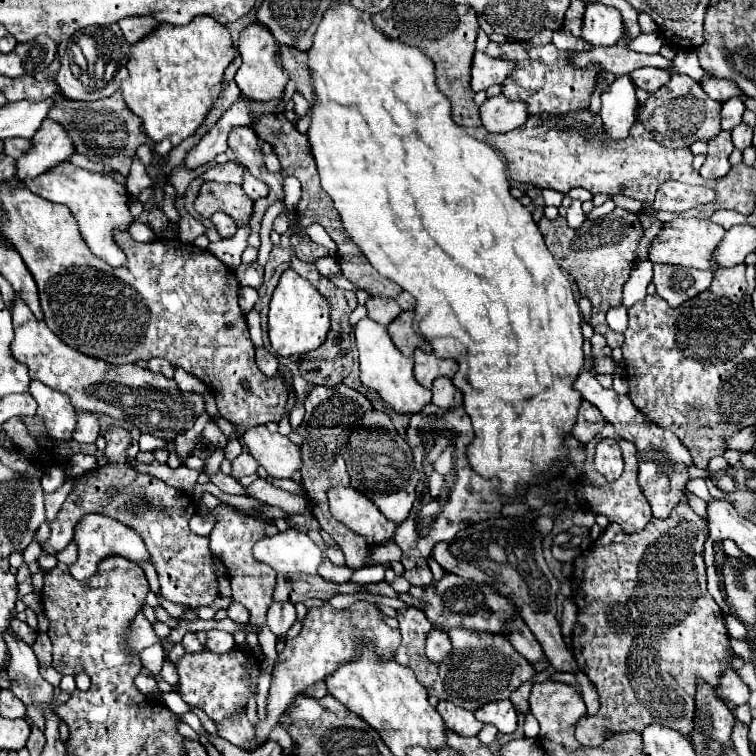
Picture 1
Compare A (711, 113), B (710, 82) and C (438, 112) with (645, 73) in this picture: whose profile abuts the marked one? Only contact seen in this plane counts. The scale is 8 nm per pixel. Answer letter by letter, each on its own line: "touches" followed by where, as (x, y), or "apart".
A: touches (663, 85)
B: apart
C: apart

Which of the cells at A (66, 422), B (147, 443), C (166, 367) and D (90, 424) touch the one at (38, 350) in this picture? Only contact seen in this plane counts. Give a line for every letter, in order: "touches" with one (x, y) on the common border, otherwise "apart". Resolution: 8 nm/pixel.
A: touches (58, 391)
B: touches (153, 435)
C: touches (160, 373)
D: touches (88, 411)

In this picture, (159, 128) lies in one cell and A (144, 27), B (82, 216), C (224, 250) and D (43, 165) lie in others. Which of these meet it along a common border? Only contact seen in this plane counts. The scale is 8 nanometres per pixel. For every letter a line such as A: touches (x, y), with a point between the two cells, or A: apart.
A: touches (147, 35)
B: apart
C: apart
D: apart

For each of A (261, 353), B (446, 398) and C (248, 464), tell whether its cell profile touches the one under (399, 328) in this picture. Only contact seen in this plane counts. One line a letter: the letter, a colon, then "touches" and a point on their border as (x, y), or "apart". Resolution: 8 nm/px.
A: apart
B: apart
C: apart

